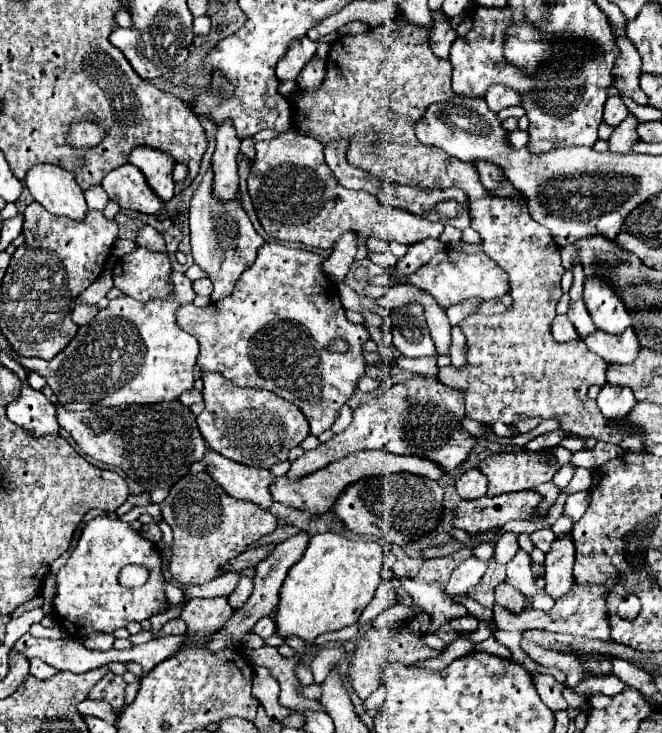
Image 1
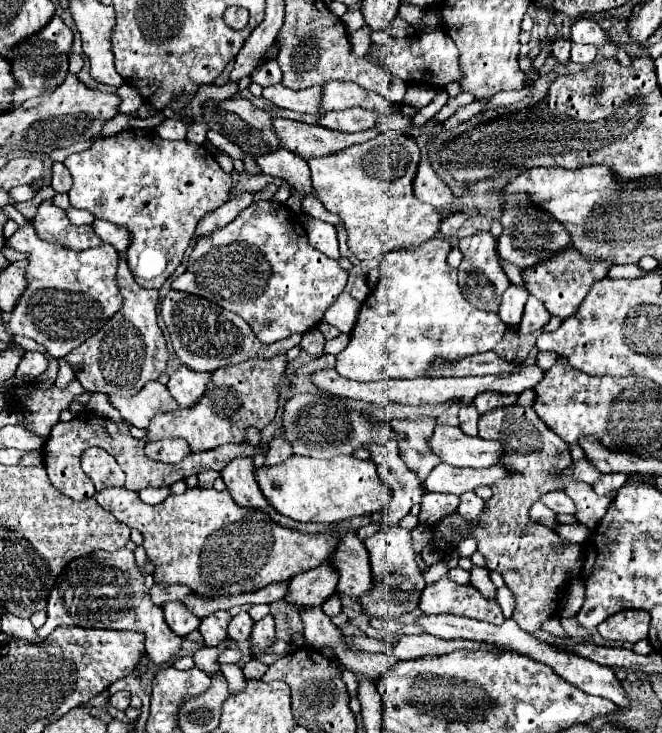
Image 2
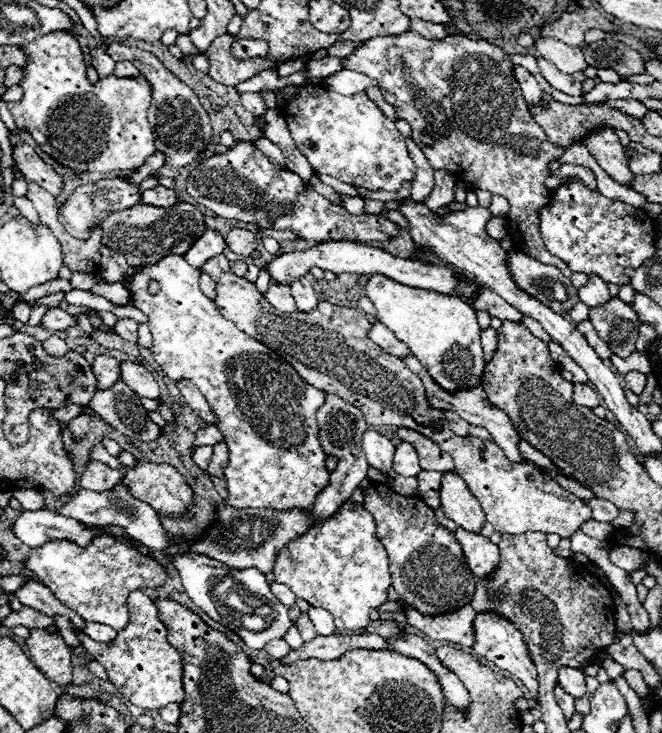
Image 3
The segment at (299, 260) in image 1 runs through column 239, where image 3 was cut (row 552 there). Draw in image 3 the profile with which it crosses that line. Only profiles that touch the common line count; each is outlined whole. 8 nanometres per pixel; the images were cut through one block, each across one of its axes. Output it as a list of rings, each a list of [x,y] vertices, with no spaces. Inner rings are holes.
[[[344,504],[336,518],[306,532],[302,540],[288,544],[272,568],[276,582],[286,584],[310,606],[324,608],[334,616],[336,628],[358,630],[370,624],[370,610],[384,604],[390,588],[388,554],[376,536],[374,518],[360,504]]]

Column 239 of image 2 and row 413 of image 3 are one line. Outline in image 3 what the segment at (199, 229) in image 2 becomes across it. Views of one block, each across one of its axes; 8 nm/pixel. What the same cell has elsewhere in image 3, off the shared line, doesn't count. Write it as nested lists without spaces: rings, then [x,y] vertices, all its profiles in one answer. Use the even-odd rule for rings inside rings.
[[[178,382],[178,388],[186,404],[194,410],[194,414],[198,414],[208,424],[216,424],[216,414],[212,412],[210,404],[206,402],[206,398],[200,394],[200,390],[192,382]]]

